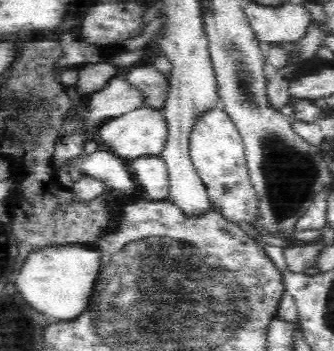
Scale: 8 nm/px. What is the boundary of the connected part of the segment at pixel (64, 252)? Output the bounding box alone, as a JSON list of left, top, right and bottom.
[16,245,101,321]

